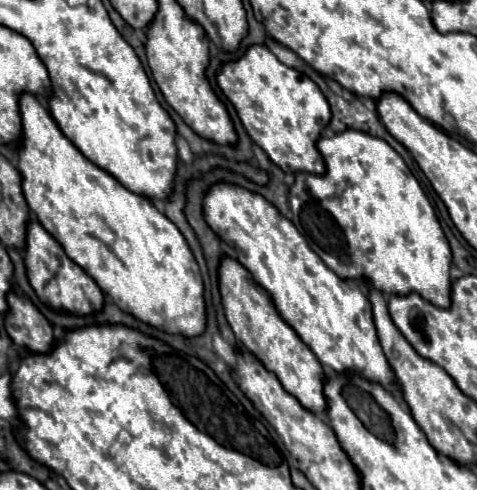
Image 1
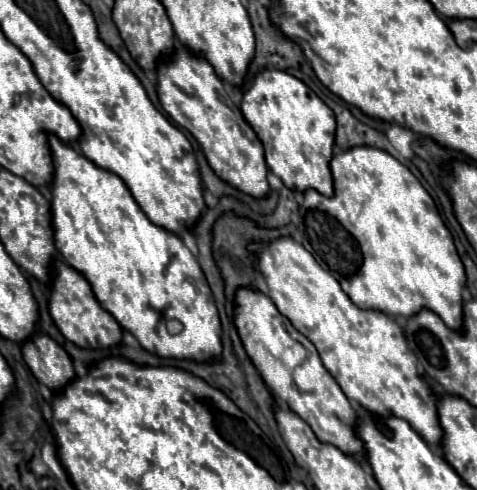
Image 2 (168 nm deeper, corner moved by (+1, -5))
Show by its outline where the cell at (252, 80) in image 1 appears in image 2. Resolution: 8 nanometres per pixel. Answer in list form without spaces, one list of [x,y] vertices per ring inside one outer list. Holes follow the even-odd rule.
[[[282,70],[258,72],[252,88],[244,90],[242,114],[264,146],[268,168],[290,190],[314,188],[324,196],[332,194],[328,162],[332,158],[336,120],[332,110],[304,82]]]

